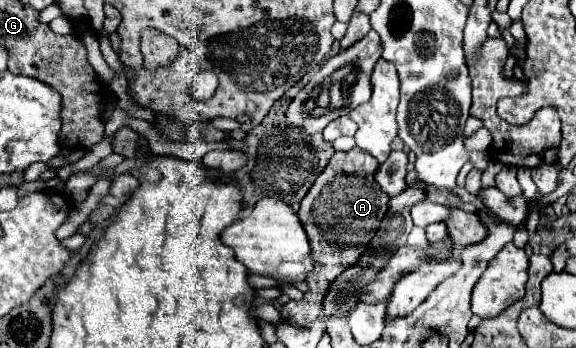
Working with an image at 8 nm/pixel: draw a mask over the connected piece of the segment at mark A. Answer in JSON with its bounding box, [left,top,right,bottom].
[281,148,389,326]

